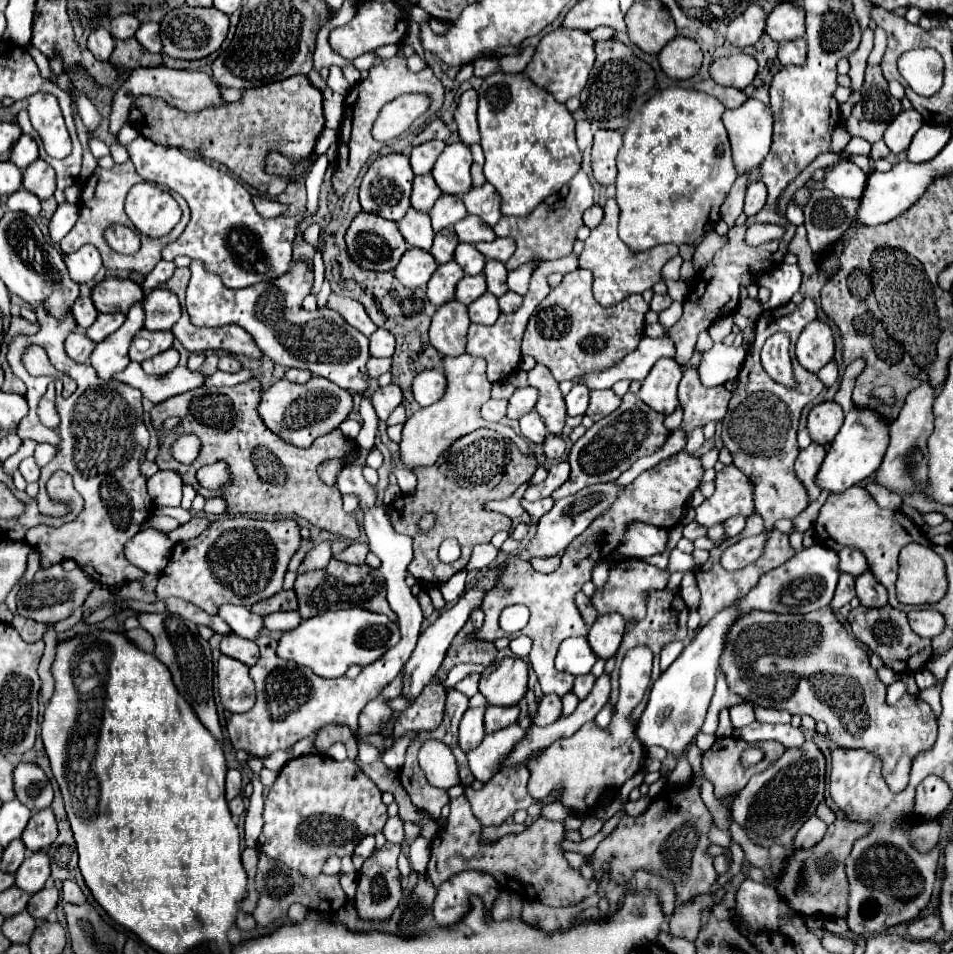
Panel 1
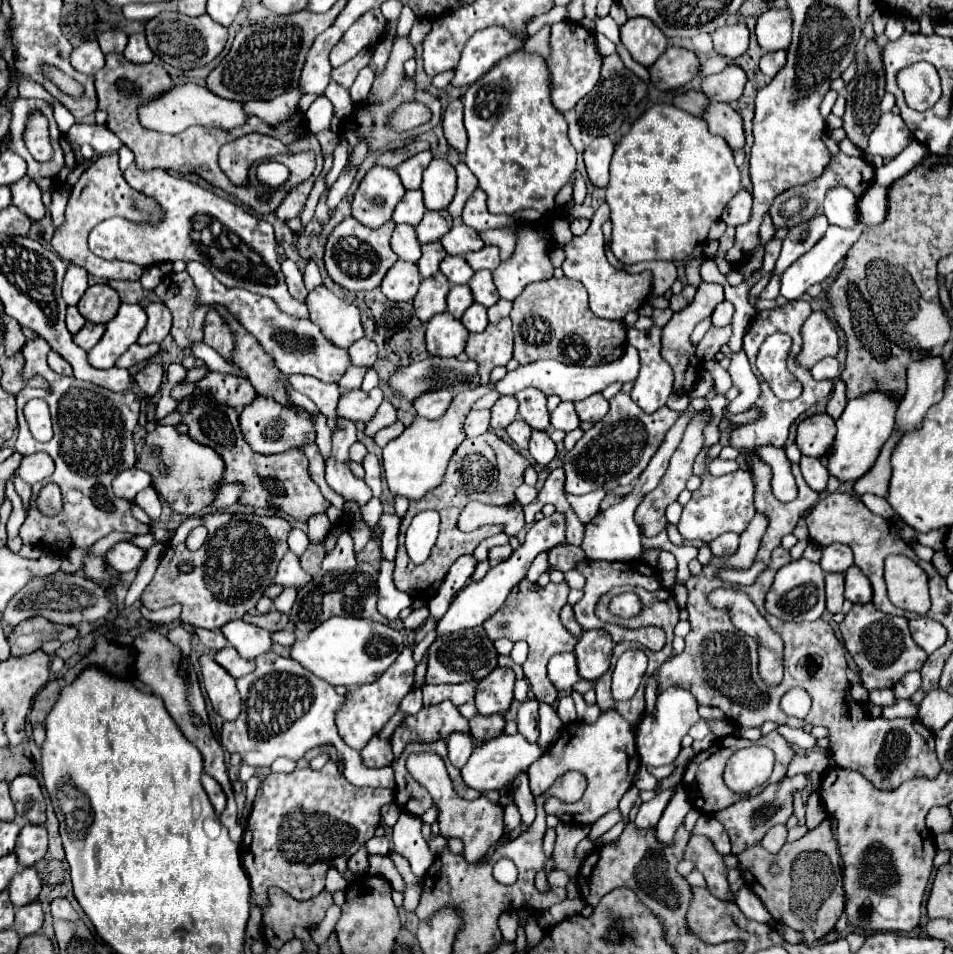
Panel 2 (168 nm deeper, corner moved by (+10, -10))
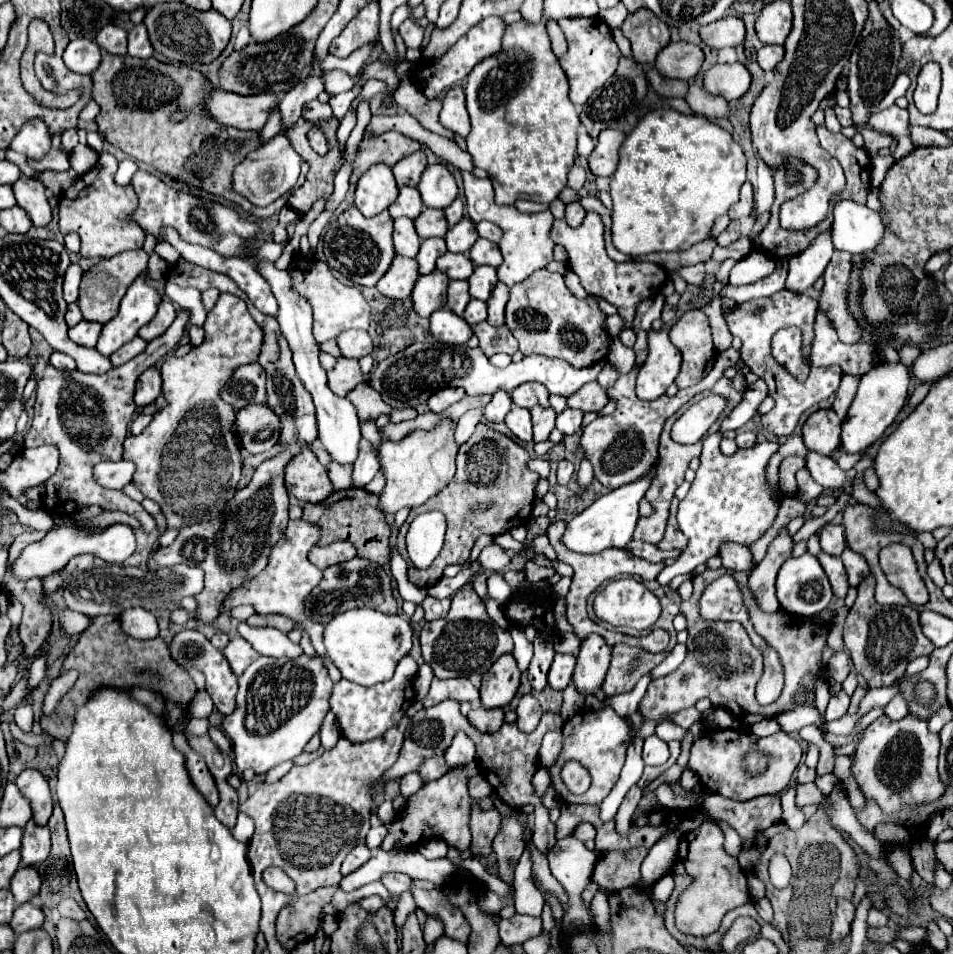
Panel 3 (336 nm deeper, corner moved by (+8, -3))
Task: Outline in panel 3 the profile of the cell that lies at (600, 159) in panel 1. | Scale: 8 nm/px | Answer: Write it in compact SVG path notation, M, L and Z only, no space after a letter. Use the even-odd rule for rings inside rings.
M603 130L599 134L597 146L589 156L589 168L595 176L611 176L619 162L619 148L625 140L625 134L621 130Z

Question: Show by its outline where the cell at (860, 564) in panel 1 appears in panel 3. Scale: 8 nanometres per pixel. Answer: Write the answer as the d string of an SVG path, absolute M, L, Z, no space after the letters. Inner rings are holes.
M825 524L819 530L819 538L821 538L821 550L831 556L839 556L843 552L843 548L847 546L843 528L839 524Z

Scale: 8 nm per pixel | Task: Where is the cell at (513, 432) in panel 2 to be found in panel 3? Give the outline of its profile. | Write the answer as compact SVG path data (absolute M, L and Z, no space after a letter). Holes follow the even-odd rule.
M513 406L509 410L509 416L505 418L505 424L507 428L523 442L531 442L533 438L533 432L531 432L531 414L529 410L525 408L519 408L519 406Z

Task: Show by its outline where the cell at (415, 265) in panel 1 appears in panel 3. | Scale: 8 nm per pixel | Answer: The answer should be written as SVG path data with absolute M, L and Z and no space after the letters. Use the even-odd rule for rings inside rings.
M395 256L389 270L377 282L377 290L387 298L401 300L401 298L411 296L411 290L413 290L417 278L419 278L419 270L417 270L415 260Z

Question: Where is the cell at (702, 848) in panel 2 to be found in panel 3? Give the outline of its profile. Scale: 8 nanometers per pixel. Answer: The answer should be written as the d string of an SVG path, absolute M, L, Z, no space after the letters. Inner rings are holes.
M705 822L699 828L687 832L679 842L679 858L683 858L687 874L693 878L689 888L677 898L675 906L675 926L681 934L687 936L709 936L719 930L721 918L747 902L751 902L751 894L747 890L747 876L741 872L737 858L729 856L723 848L723 832L717 824Z

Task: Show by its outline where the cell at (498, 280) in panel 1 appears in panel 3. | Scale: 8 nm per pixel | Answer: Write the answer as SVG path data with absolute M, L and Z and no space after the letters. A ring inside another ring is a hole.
M475 266L469 278L469 294L477 300L487 300L497 284L497 270L493 266Z

